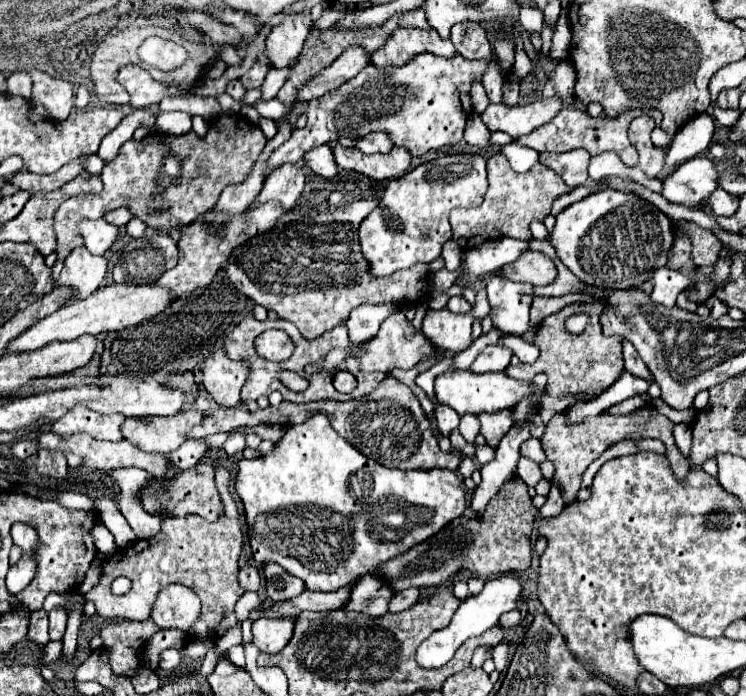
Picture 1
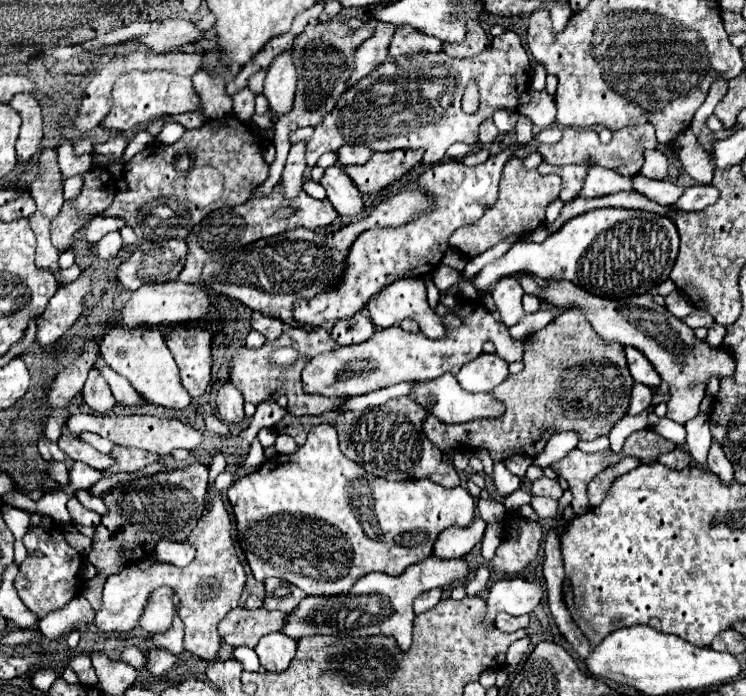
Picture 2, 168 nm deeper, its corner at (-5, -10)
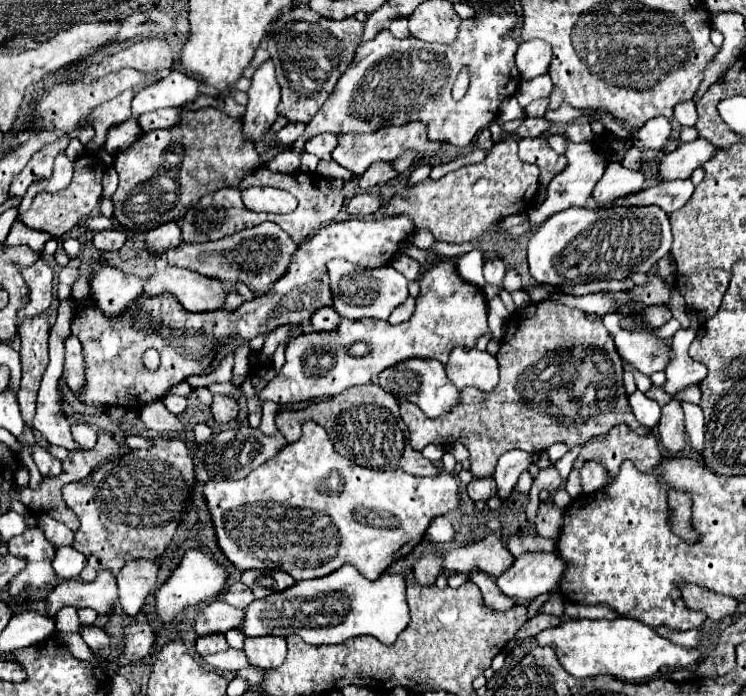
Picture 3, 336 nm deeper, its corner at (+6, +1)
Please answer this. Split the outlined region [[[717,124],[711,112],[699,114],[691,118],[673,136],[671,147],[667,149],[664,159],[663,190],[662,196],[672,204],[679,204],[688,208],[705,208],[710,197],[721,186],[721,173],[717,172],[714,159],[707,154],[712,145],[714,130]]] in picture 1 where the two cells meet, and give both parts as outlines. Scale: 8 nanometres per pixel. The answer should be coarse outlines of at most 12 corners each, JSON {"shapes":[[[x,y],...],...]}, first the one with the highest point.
{"shapes":[[[711,112],[683,124],[664,159],[665,174],[706,155],[716,126]],[[709,154],[663,174],[662,196],[705,208],[721,186]]]}

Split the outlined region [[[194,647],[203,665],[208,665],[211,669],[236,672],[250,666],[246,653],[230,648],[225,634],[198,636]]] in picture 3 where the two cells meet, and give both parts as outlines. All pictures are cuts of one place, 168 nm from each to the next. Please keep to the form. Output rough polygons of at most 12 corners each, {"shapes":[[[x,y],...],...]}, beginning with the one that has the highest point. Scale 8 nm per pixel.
{"shapes":[[[225,634],[198,636],[199,659],[230,649]],[[227,649],[201,659],[221,671],[249,667],[243,650]]]}

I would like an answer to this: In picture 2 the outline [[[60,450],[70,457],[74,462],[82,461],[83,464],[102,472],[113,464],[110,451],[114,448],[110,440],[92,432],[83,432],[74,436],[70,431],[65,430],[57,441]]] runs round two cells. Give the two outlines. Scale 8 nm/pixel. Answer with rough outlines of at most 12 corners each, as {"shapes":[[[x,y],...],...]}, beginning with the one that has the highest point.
{"shapes":[[[65,430],[57,441],[74,462],[102,472],[113,464],[110,454],[97,452]],[[83,432],[79,438],[97,452],[110,454],[113,443],[92,432]]]}

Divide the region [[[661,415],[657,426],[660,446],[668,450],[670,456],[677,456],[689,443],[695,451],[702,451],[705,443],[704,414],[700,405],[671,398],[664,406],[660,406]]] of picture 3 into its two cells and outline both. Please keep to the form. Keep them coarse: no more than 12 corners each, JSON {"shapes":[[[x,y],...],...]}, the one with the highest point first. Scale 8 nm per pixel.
{"shapes":[[[681,401],[660,406],[660,446],[677,456],[688,443]],[[682,401],[688,443],[702,451],[704,414],[700,405]]]}

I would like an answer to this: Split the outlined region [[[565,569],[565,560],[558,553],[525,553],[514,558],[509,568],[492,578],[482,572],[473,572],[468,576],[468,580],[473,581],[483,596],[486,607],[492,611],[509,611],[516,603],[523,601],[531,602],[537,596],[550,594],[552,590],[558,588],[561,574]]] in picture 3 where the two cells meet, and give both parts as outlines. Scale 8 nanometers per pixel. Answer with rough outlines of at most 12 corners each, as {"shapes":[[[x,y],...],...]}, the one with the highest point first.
{"shapes":[[[525,553],[494,577],[506,597],[531,602],[558,588],[565,560]],[[473,572],[473,581],[492,611],[509,611],[517,603],[497,588],[494,578]]]}

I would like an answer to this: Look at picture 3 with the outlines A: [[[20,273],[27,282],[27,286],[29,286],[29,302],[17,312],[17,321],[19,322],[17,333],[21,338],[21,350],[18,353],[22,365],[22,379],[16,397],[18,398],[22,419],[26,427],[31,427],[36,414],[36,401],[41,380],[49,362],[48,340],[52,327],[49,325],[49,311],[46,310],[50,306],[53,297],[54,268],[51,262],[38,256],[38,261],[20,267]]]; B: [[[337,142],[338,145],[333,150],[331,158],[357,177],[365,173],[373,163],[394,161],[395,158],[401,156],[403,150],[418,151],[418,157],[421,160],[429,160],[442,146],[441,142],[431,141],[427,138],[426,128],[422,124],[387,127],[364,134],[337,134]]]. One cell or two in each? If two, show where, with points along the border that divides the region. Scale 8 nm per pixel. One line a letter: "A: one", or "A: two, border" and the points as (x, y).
A: two, border (45, 311), (41, 311), (35, 316), (27, 316), (19, 323)
B: one

